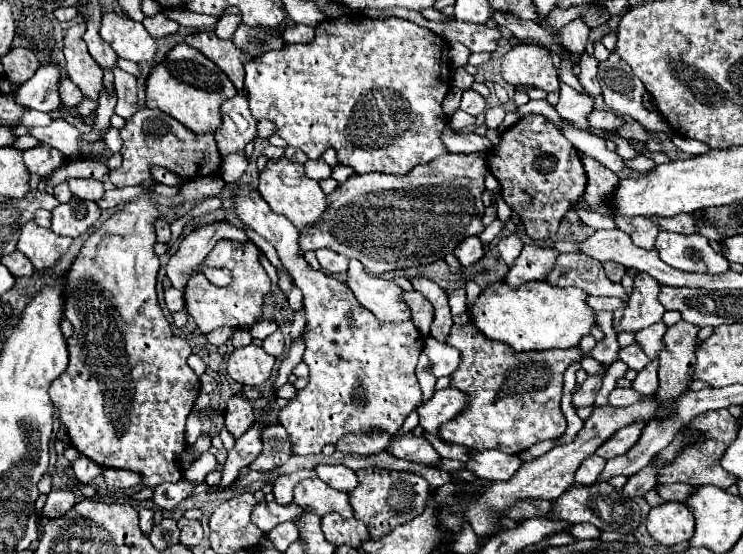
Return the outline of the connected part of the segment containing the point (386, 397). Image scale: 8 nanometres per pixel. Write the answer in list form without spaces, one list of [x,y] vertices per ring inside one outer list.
[[[239,188],[237,198],[237,216],[251,226],[257,234],[261,234],[265,240],[269,240],[287,270],[287,274],[293,278],[293,282],[303,292],[303,304],[307,312],[307,350],[303,362],[309,366],[309,384],[297,392],[295,398],[287,402],[285,408],[279,410],[279,420],[289,430],[289,442],[293,442],[293,454],[309,456],[309,454],[321,454],[323,446],[337,444],[345,434],[371,434],[375,430],[383,430],[389,436],[397,434],[397,430],[403,426],[403,420],[409,416],[411,410],[415,410],[421,404],[421,390],[415,376],[417,358],[423,352],[425,338],[421,332],[413,326],[413,322],[401,322],[401,324],[381,324],[369,310],[365,310],[349,286],[323,270],[313,270],[309,262],[303,258],[299,250],[299,230],[285,218],[275,214],[269,204],[257,194],[253,188]]]

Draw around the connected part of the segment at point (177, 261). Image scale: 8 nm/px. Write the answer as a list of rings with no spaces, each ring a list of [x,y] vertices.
[[[219,220],[219,222],[213,222],[213,224],[207,224],[203,228],[197,228],[193,232],[189,232],[181,244],[179,244],[179,250],[171,256],[169,264],[167,264],[167,276],[173,284],[173,288],[179,288],[183,290],[185,288],[185,282],[187,278],[199,270],[203,258],[207,256],[207,252],[215,246],[217,240],[235,240],[235,242],[249,242],[249,236],[245,234],[245,230],[225,222],[225,220]]]

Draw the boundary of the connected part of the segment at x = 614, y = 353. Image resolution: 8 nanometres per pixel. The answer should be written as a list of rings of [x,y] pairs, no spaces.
[[[607,328],[603,332],[605,332],[605,338],[603,342],[597,342],[597,346],[591,350],[591,356],[611,366],[615,360],[619,360],[619,342],[617,342],[617,334],[613,328]]]

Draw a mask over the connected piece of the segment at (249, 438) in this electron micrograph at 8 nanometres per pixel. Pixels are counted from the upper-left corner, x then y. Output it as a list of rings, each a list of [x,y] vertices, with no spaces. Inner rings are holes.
[[[253,426],[247,434],[243,434],[241,438],[237,438],[237,444],[229,450],[229,456],[225,460],[225,470],[223,470],[223,480],[219,486],[213,486],[209,492],[215,492],[219,488],[229,486],[239,472],[249,466],[253,462],[253,458],[257,458],[257,454],[261,452],[261,430],[259,426]]]

